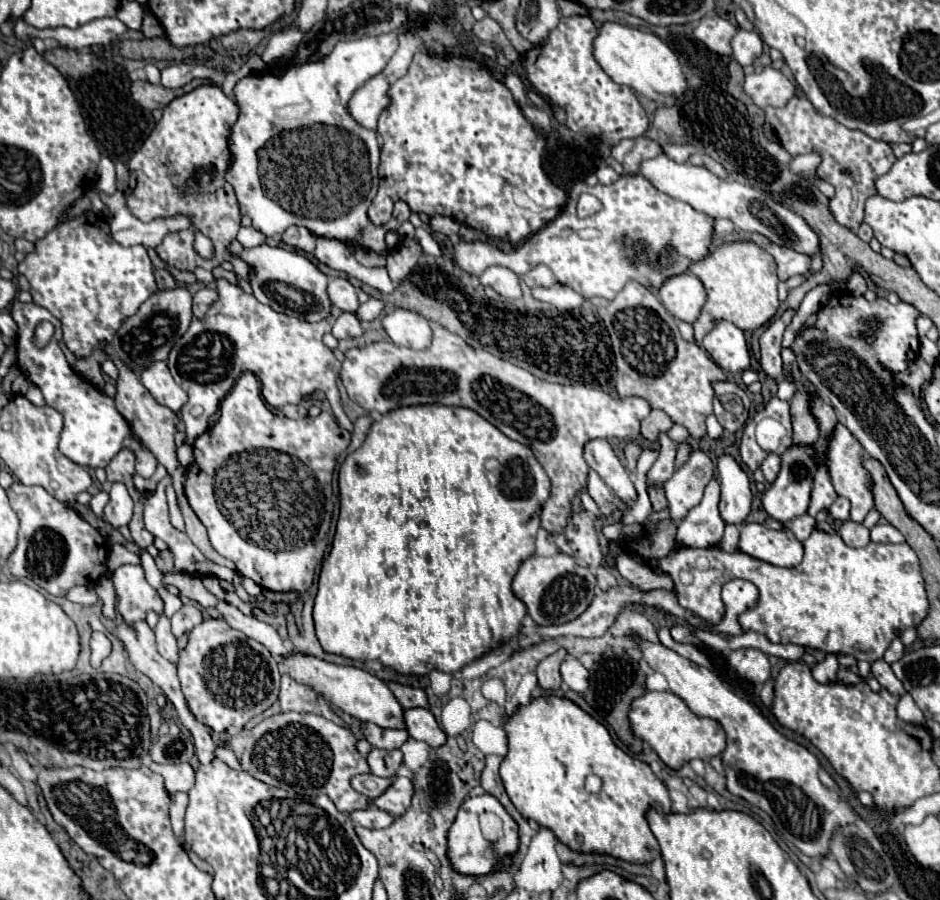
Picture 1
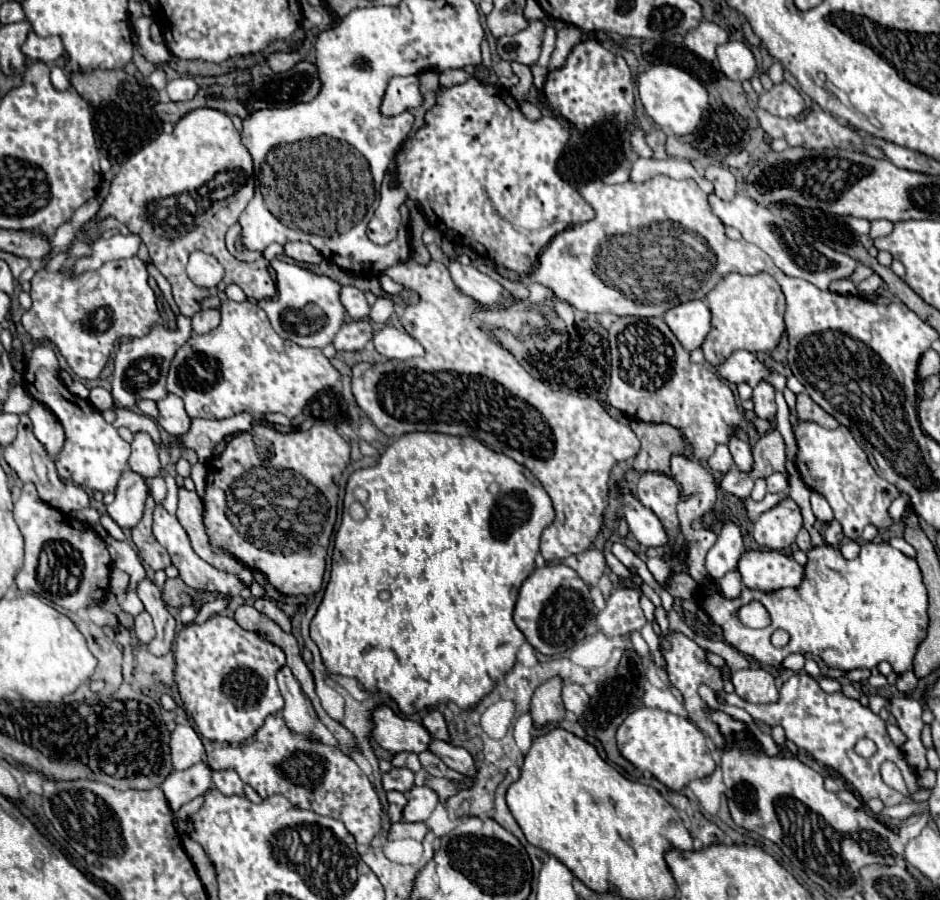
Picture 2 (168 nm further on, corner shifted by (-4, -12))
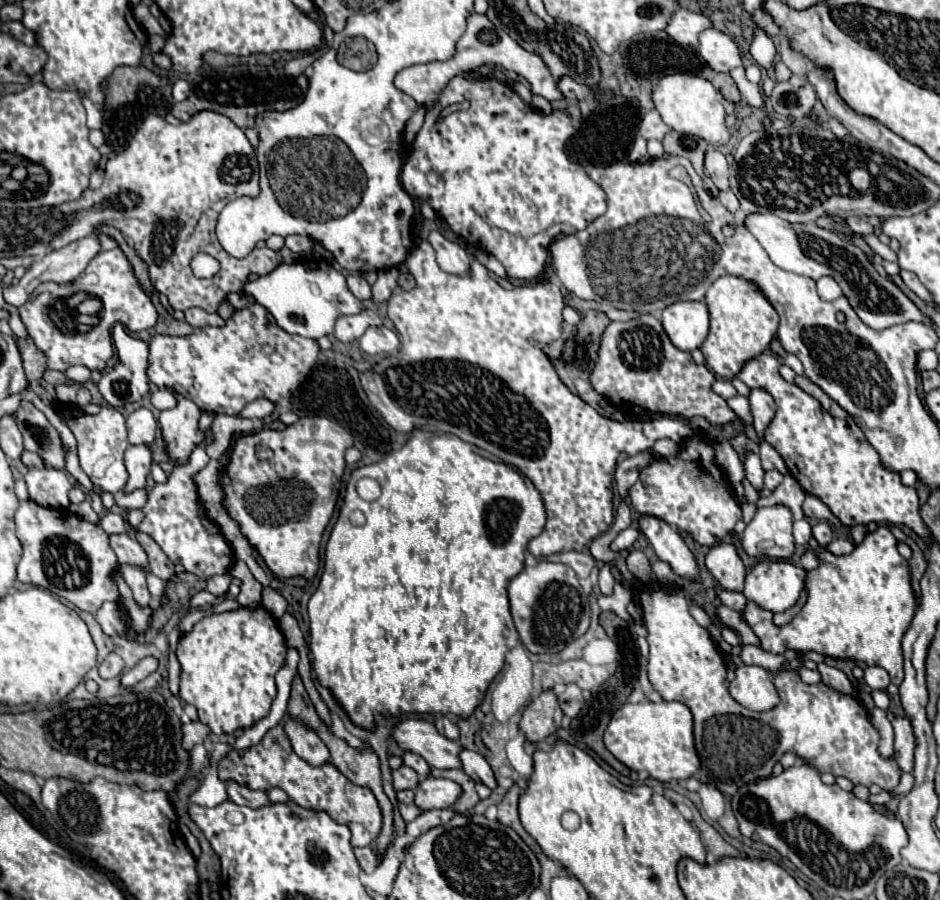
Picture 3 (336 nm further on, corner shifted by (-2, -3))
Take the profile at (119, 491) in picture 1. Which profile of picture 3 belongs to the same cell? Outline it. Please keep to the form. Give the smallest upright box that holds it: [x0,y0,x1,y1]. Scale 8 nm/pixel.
[125,444,153,492]

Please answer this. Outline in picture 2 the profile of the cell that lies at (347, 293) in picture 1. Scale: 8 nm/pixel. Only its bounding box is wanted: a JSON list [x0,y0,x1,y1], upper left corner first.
[341,285,369,321]

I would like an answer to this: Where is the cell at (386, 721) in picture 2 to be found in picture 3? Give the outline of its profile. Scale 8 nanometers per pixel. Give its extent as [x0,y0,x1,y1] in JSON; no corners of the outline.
[393,718,463,770]

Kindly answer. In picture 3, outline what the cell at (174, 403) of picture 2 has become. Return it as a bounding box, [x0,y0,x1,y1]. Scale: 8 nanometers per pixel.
[159,394,207,466]

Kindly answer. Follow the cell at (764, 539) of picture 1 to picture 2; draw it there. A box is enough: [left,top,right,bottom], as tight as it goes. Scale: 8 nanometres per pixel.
[739,549,803,591]

